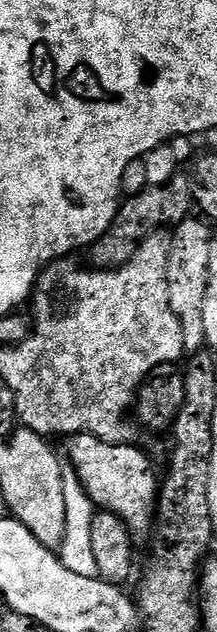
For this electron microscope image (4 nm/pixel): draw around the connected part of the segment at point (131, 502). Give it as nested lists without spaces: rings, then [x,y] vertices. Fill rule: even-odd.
[[[77,434],[70,439],[67,454],[71,457],[74,477],[83,486],[88,496],[99,510],[116,514],[127,523],[132,535],[139,536],[152,529],[157,514],[157,478],[151,472],[151,462],[135,446],[104,442],[95,434]]]

